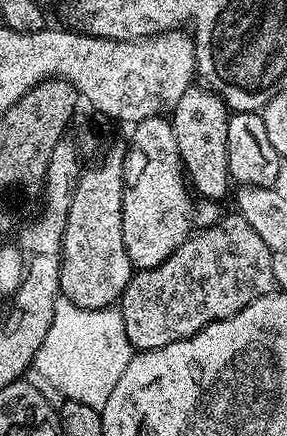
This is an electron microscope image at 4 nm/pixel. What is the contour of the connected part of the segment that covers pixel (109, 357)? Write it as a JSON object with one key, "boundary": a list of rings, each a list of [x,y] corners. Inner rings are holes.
{"boundary":[[[60,296],[55,301],[53,324],[49,324],[49,332],[45,332],[41,348],[37,348],[33,370],[57,393],[63,394],[64,399],[77,400],[100,411],[134,353],[125,335],[124,316],[118,307],[99,310],[77,308],[72,301]]]}

